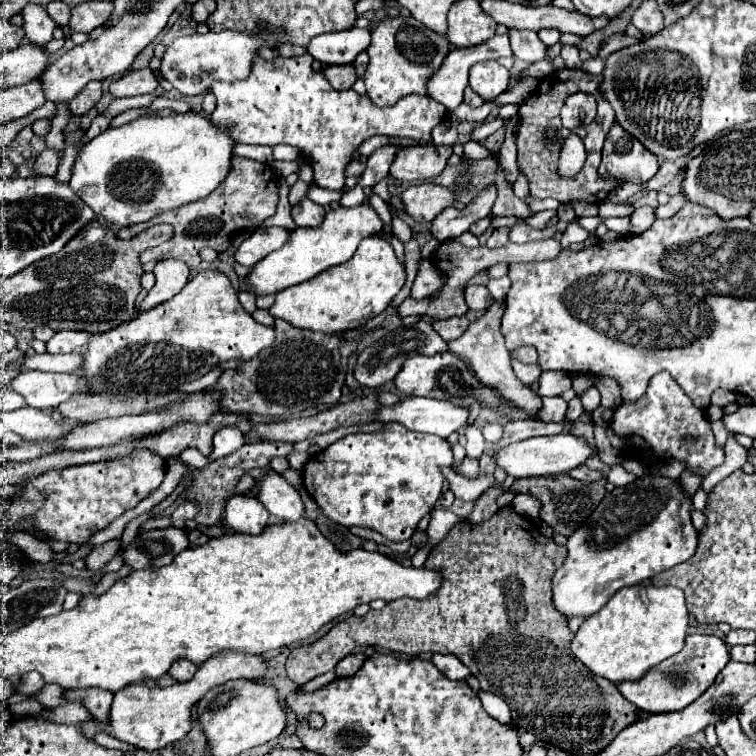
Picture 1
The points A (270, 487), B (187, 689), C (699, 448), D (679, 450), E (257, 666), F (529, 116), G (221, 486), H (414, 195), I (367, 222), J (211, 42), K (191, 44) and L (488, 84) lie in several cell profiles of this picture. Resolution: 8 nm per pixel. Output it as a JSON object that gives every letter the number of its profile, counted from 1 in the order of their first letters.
{"A":1,"B":2,"C":3,"D":3,"E":2,"F":4,"G":5,"H":6,"I":7,"J":8,"K":8,"L":9}

